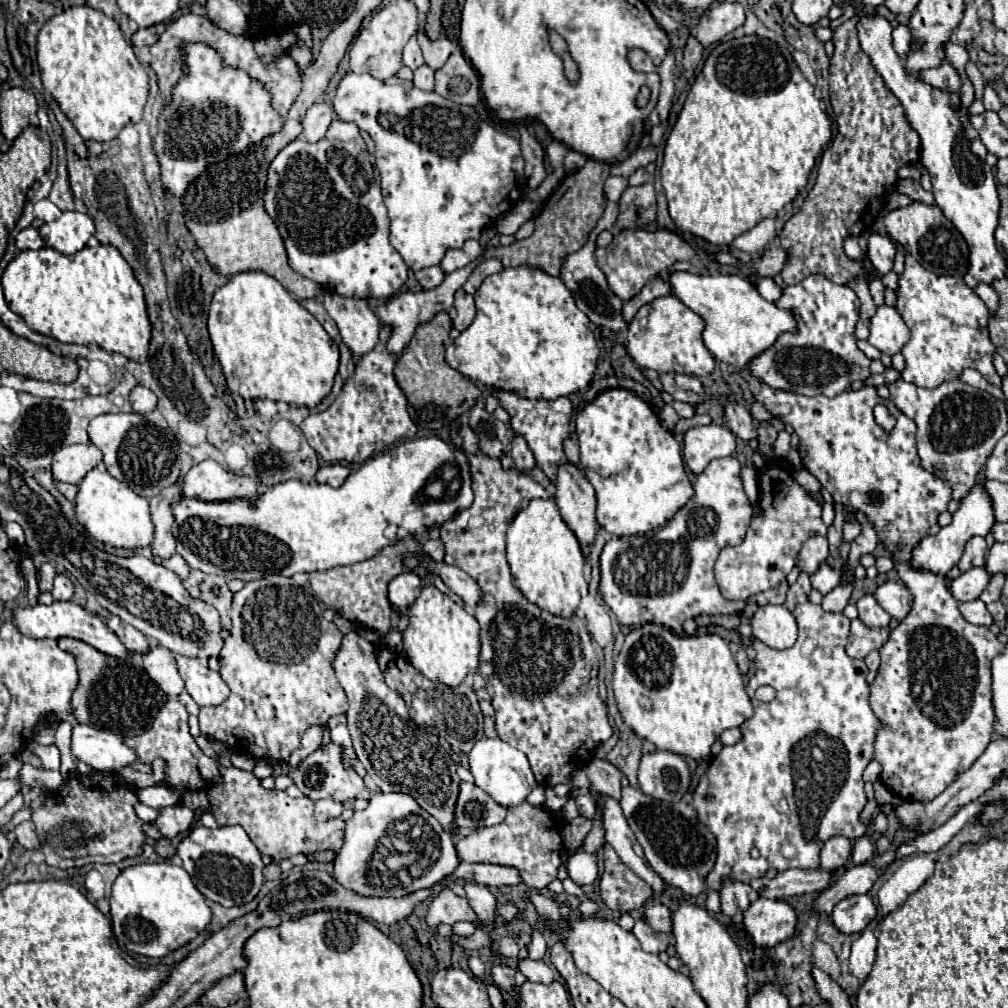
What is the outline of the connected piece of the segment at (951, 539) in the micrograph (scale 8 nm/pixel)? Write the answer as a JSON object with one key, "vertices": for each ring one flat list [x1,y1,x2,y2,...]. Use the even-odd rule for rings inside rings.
{"vertices":[[977,484,963,500,961,500,961,506,959,510,953,514,953,522,945,528,941,528,935,536,925,536,911,552,911,560,909,564,917,570,929,570,937,576,945,576,961,558,963,554,963,546,965,542,971,538,971,536,985,536,991,526,995,524,995,518,993,518,993,504,991,504,991,498,987,496,987,492,981,488,981,484]]}

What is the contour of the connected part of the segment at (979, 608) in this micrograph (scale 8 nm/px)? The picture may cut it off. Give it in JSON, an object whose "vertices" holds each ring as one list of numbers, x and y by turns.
{"vertices":[[977,598,977,600,973,600,973,602,963,602,963,604,959,604,959,610,961,610,963,618,965,618,967,622,971,622,971,624,991,626,991,622,993,622,991,614,987,612,985,602,983,602,983,600,979,600,979,598]]}

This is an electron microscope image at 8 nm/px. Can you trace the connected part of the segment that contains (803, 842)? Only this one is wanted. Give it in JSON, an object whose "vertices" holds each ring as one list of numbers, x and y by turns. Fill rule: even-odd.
{"vertices":[[805,602,805,604,799,604,793,610,793,616,795,616,797,626,799,626,799,638,797,638,797,642,791,648,775,650,775,648,769,648,767,644,763,644,761,640,753,640,753,648,757,650,757,658,755,658,757,670,755,670,753,678,747,684,747,694,751,696,755,714,749,720,745,720,745,724,739,726,741,740,737,744,733,744,733,746,723,746,723,750,713,758,713,762,709,764,705,776,699,780,699,784,697,784,695,792,693,792,693,808,697,812,697,818,717,838,717,860,715,860,713,872,709,872,709,876,705,880,707,886,713,888,713,890,719,890,725,878,733,878,733,880,739,880,739,882,751,882,753,878,765,876,765,872,769,868,775,868,777,872,783,872,783,870,789,870,789,868,817,868,819,866,819,850,821,850,821,844,825,844,825,840,829,840,833,836,839,836,839,834,847,836,851,840,857,840,867,830,867,824,863,824,861,818,859,818,863,808,865,808,865,804,867,804,867,796,863,792,863,778,861,778,861,774,863,774,865,766,873,760,873,742,875,742,877,728,881,726,879,720,875,718,871,706,869,706,869,684,865,680,867,666,865,666,863,660,855,660,855,658,849,658,845,654,845,644,847,644,847,636,849,636,849,618,845,618,845,614,829,614,821,606],[763,684,775,688,775,692,777,692,775,700,759,702,755,698,755,690,759,686,763,686],[751,848,759,850,759,858,751,858]]}

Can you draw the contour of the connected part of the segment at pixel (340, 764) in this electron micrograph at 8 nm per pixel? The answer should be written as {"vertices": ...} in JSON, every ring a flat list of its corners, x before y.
{"vertices":[[333,742,317,748,313,754,309,754,305,760,301,760,297,770,293,770,289,776,293,778,297,788,311,800,331,798,331,800,337,800,337,802,347,802,347,800,357,798,359,792,363,790,363,778,357,772,347,770,345,762,341,760,341,748]]}

